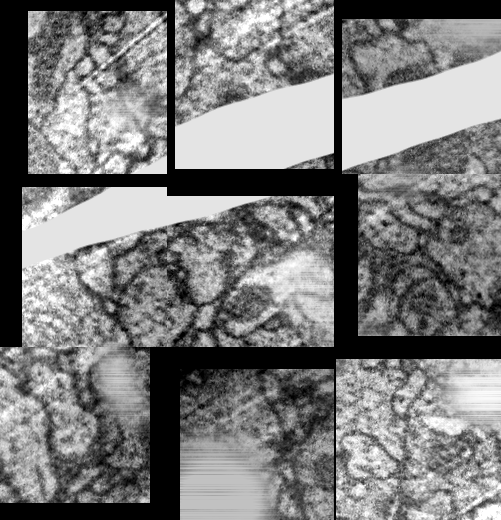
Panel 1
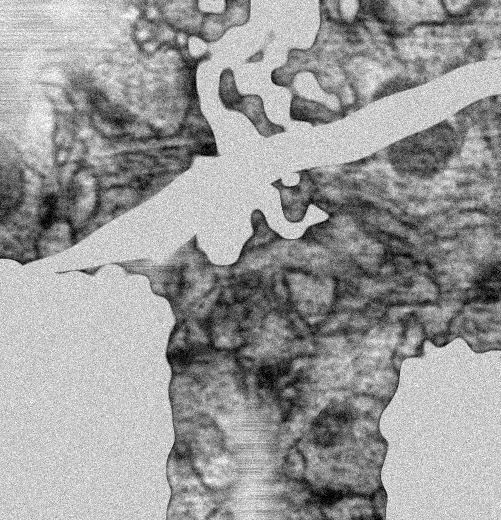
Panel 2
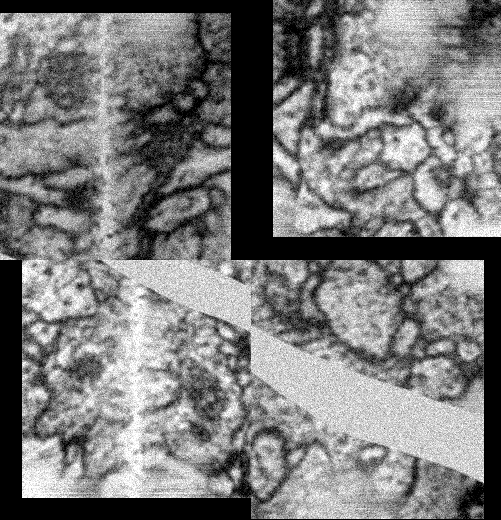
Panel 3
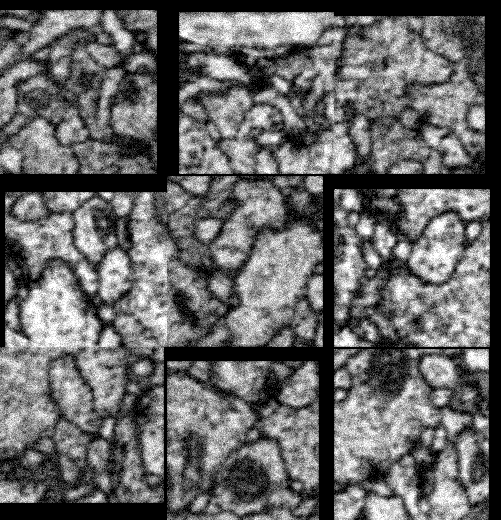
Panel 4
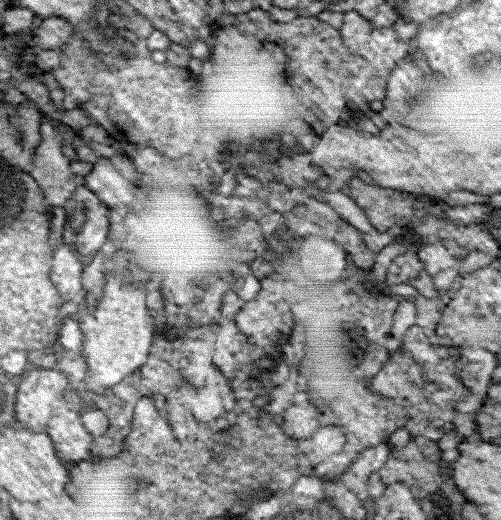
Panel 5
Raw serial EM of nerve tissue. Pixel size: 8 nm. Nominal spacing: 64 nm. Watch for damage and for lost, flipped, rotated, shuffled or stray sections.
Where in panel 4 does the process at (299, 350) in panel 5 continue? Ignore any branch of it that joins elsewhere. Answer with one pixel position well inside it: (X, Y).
(350, 202)

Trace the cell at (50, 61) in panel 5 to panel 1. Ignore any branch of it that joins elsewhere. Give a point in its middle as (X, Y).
(114, 22)

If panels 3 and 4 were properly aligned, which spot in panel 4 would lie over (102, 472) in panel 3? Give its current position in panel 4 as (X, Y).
(386, 162)

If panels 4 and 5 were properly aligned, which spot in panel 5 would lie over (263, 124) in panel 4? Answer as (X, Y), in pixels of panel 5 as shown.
(407, 275)

